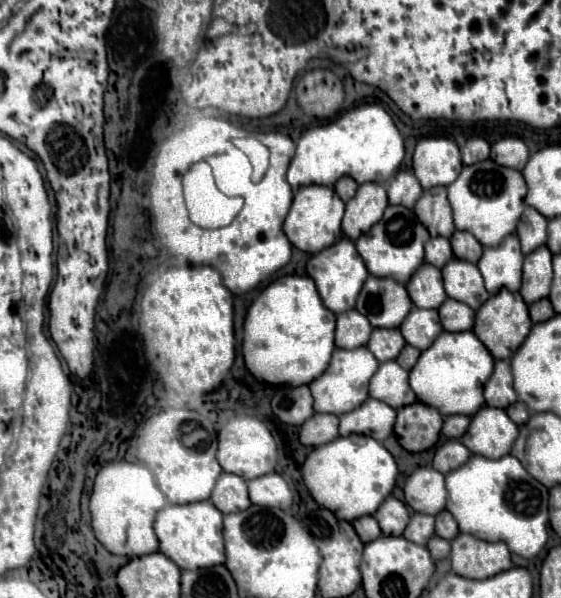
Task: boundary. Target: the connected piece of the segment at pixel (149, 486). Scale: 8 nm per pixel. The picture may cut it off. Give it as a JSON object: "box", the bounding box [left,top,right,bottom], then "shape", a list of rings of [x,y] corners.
{"box":[91,461,167,557],"shape":[[[115,461],[105,465],[93,485],[91,493],[91,515],[93,515],[93,531],[99,543],[115,553],[115,555],[127,555],[127,557],[139,557],[155,553],[159,543],[155,532],[155,515],[167,505],[163,493],[159,491],[153,473],[139,465],[139,463],[127,463],[127,461]]]}

